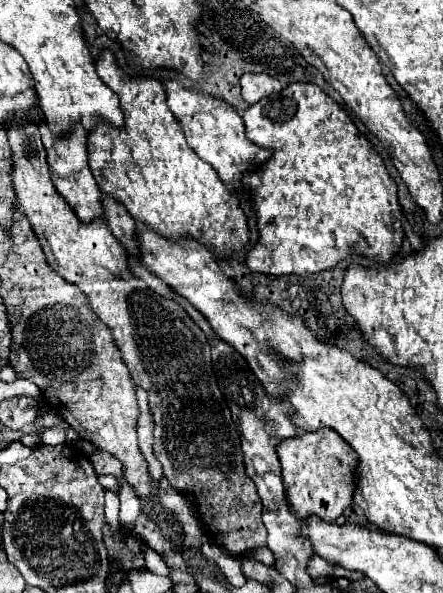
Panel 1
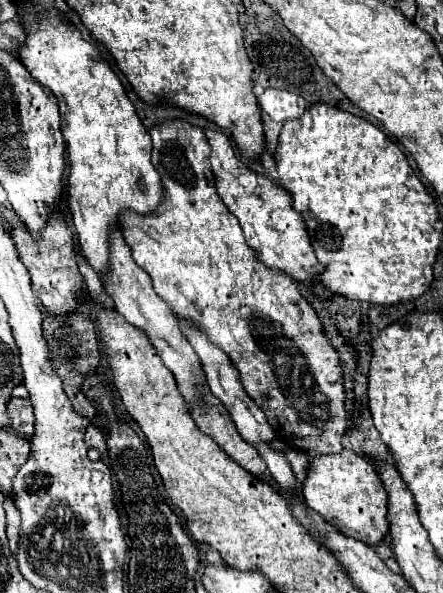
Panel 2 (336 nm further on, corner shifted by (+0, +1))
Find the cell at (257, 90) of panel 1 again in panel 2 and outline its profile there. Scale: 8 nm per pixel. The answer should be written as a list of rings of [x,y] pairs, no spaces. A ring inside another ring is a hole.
[[[265,90],[263,96],[259,96],[259,106],[265,114],[269,114],[275,122],[285,122],[303,116],[307,104],[301,96],[285,92],[285,90]]]

